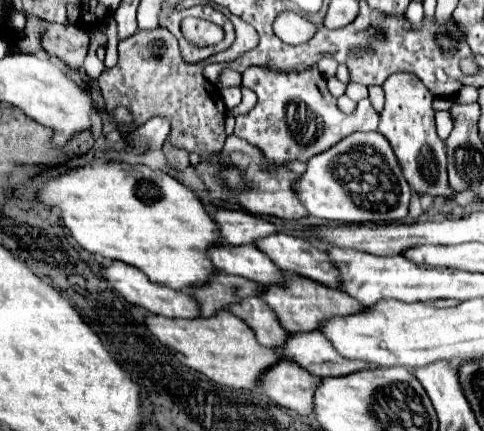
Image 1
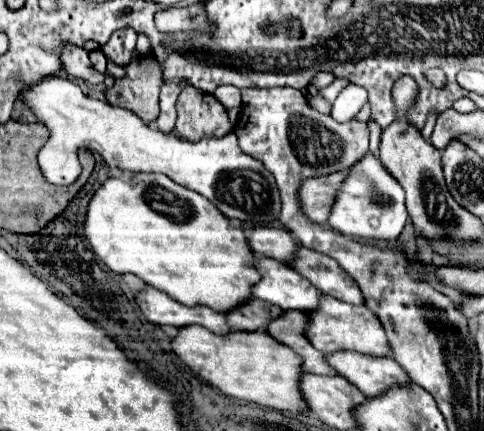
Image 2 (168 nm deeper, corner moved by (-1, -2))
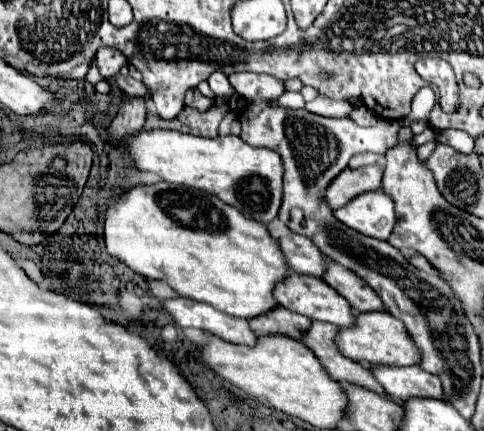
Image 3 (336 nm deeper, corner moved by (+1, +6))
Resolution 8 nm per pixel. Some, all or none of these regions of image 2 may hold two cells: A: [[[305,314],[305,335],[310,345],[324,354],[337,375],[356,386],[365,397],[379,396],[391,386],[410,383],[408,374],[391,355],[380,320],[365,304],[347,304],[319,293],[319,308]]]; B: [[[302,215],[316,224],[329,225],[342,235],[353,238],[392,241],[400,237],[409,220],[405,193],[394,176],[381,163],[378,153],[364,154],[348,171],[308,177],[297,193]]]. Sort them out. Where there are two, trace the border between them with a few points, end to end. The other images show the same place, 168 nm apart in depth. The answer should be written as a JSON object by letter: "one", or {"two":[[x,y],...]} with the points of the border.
{"A":{"two":[[324,354],[339,349],[352,349],[371,355],[391,355]]},"B":{"two":[[345,171],[332,198],[326,223]]}}

